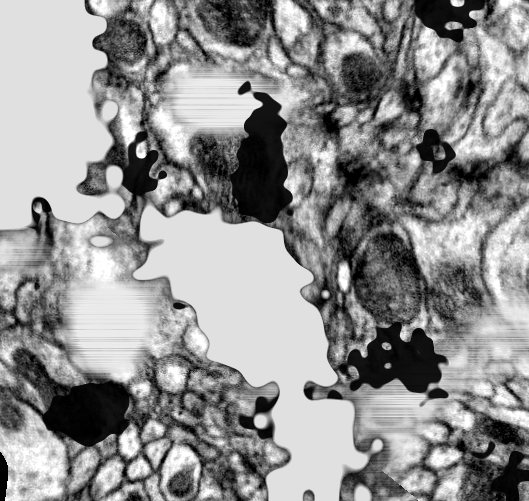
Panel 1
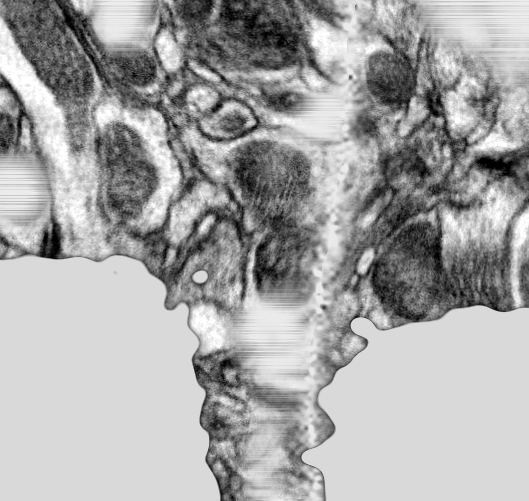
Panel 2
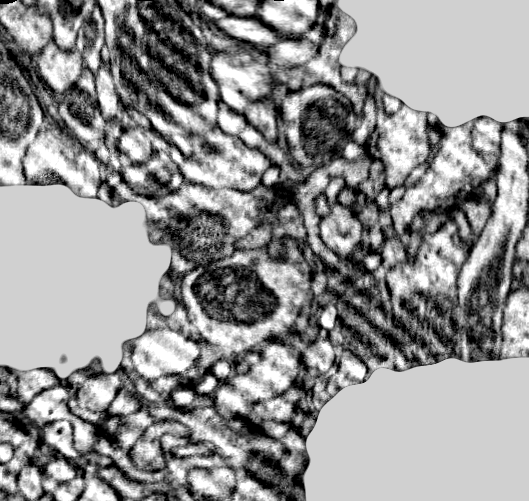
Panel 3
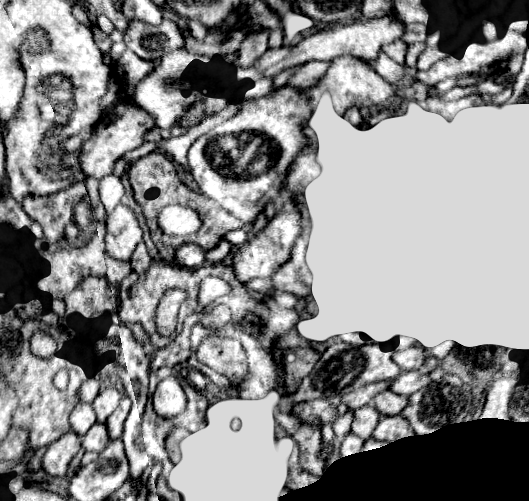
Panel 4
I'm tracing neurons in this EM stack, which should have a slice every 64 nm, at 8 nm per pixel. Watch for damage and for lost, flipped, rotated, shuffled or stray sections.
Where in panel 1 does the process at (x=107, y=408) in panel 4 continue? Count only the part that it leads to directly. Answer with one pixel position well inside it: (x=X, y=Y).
(x=153, y=429)

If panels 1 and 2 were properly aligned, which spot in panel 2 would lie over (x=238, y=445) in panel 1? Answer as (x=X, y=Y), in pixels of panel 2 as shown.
(x=221, y=451)

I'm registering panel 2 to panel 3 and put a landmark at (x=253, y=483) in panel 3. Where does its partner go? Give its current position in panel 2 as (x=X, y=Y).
(x=283, y=452)

